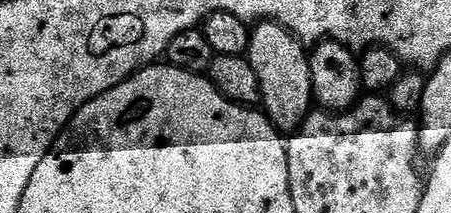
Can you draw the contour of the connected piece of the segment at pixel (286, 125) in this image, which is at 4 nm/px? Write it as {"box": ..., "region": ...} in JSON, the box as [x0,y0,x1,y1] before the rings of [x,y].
{"box":[247,22,314,132],"region":[[[259,22],[252,27],[249,35],[247,57],[251,68],[255,68],[255,76],[259,76],[260,105],[265,117],[282,132],[300,130],[314,105],[311,68],[306,47],[287,28],[274,22]]]}

